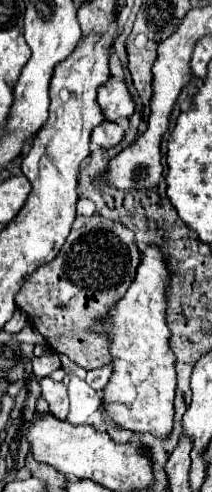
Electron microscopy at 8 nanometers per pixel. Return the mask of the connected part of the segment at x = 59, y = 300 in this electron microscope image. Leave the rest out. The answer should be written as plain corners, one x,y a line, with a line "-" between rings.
78,215
72,223
72,231
70,231
64,247
60,249
60,255
56,255
56,259
52,259
52,263
38,267
26,279
24,287
20,287
20,291
16,293
16,305
28,313
30,323
34,325
36,331
42,333
48,347
52,347
52,351
66,355
68,359
72,359
86,371
104,367
110,363
108,339
104,335
88,333
88,327
94,323
96,317
102,317
110,305
114,305
118,299
122,299
122,295
126,293
126,289
130,287
130,283
136,275
138,263
140,263
140,251
136,247
134,233
130,229
126,229
122,223
116,223
116,221
100,217
100,215
92,215
92,217

